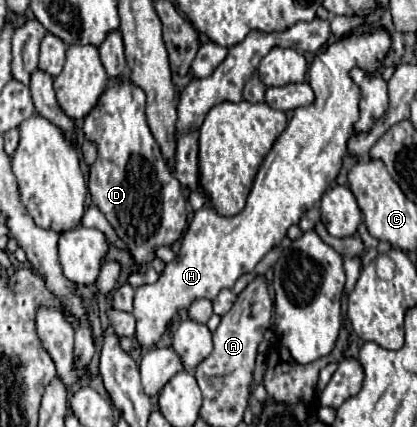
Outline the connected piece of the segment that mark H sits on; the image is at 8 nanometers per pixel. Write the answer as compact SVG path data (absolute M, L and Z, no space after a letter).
M373 26L369 32L353 32L341 40L335 40L333 44L325 46L321 52L315 54L309 74L307 74L309 86L315 92L315 100L309 106L301 106L293 112L293 118L289 120L287 128L275 140L271 152L265 156L243 212L239 212L235 216L221 216L211 204L209 206L205 204L201 210L195 212L193 220L181 240L181 250L179 250L177 258L165 266L159 282L151 284L151 286L143 286L143 288L169 288L169 296L165 296L163 292L155 292L155 290L141 290L141 286L135 292L133 316L137 318L137 338L143 346L157 344L159 338L163 336L169 320L175 316L175 312L181 308L187 308L195 298L213 300L223 288L233 288L235 280L241 274L251 272L257 266L257 262L283 240L289 226L297 224L299 218L309 208L313 208L321 202L321 196L325 194L325 190L329 186L333 186L333 182L337 178L341 160L347 152L347 140L353 134L355 122L359 120L361 88L351 80L351 70L361 68L367 74L377 74L383 68L383 60L389 54L389 50L391 50L389 30L383 26Z

